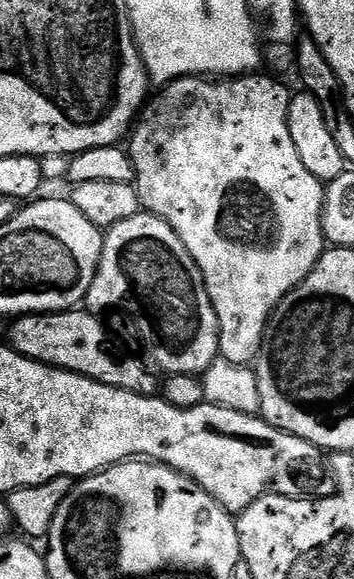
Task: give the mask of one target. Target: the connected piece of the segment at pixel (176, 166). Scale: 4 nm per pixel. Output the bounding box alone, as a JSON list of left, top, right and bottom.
[129,72,325,366]

